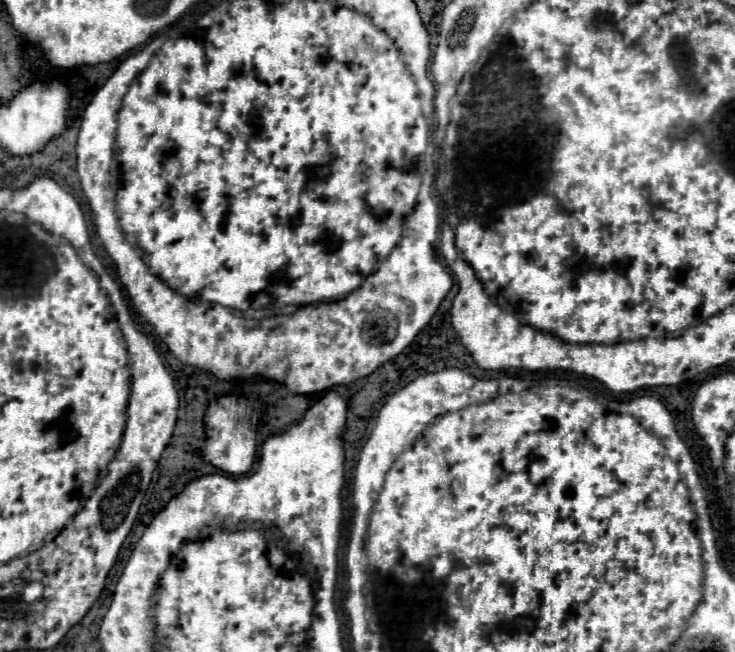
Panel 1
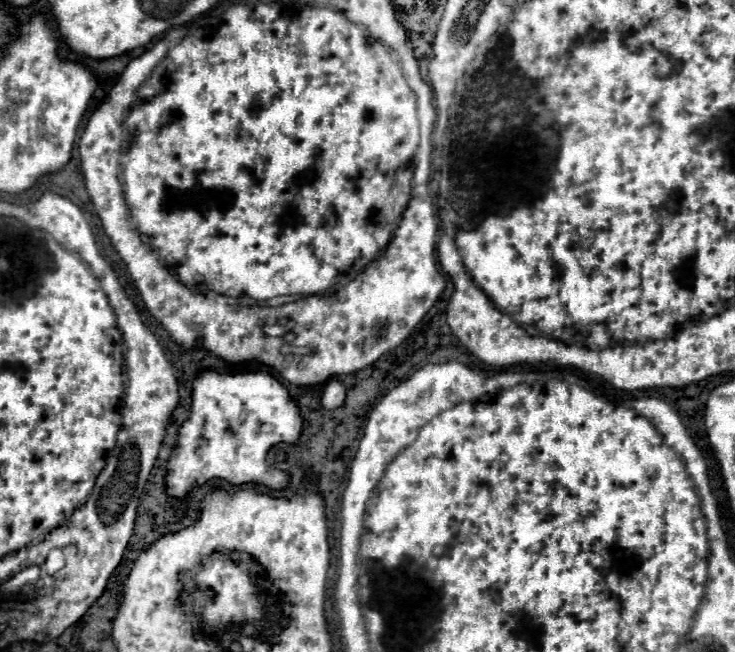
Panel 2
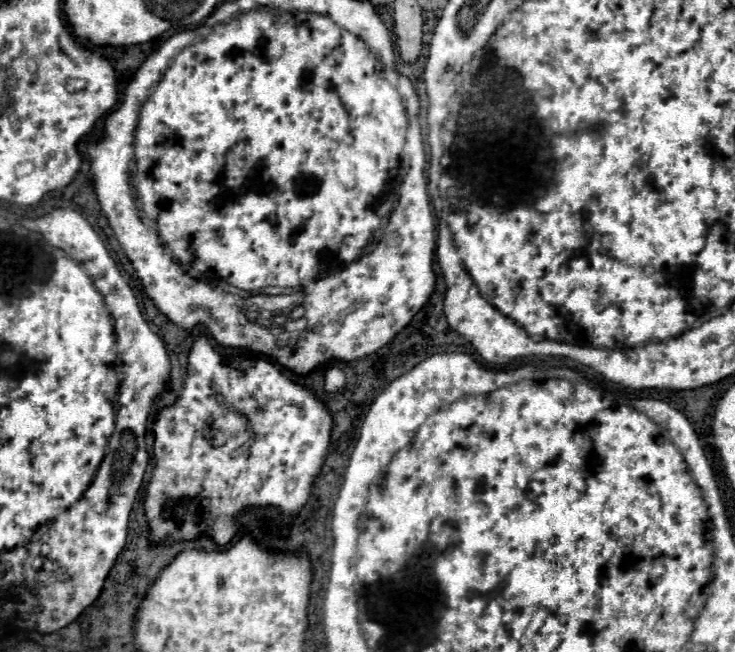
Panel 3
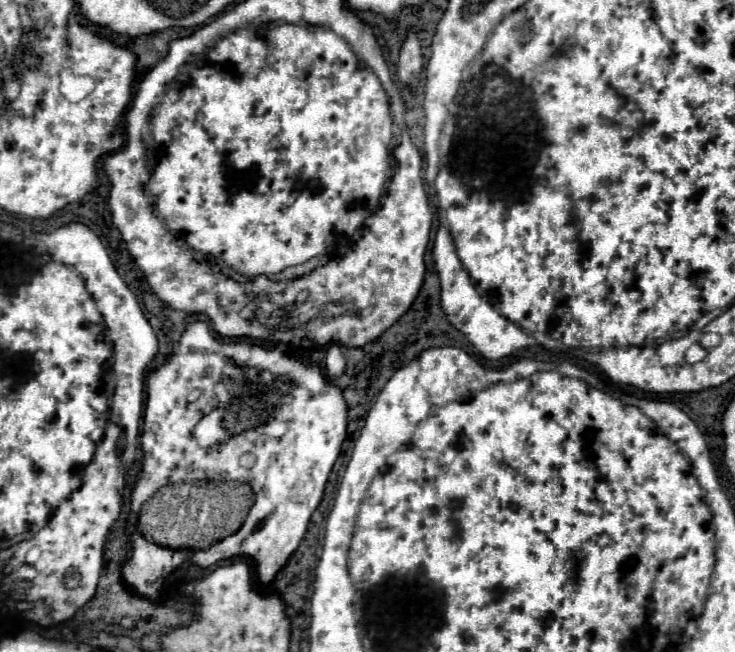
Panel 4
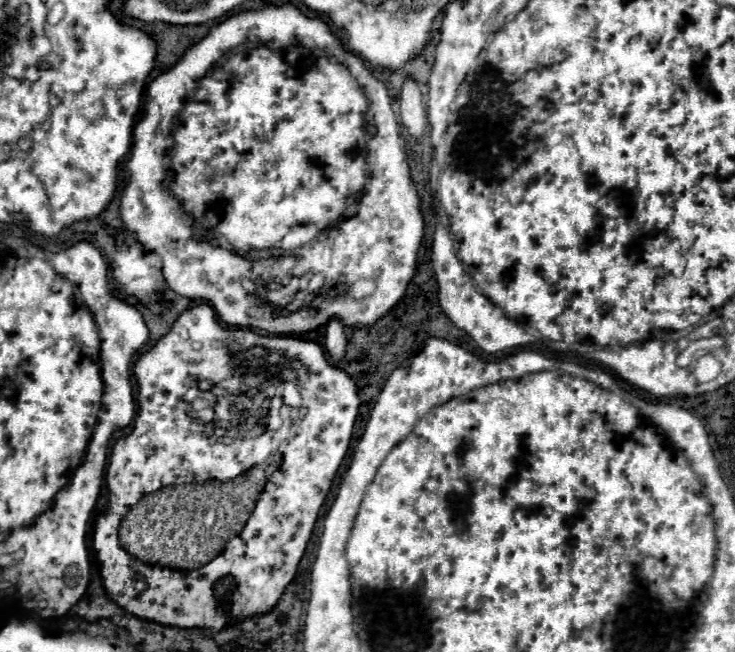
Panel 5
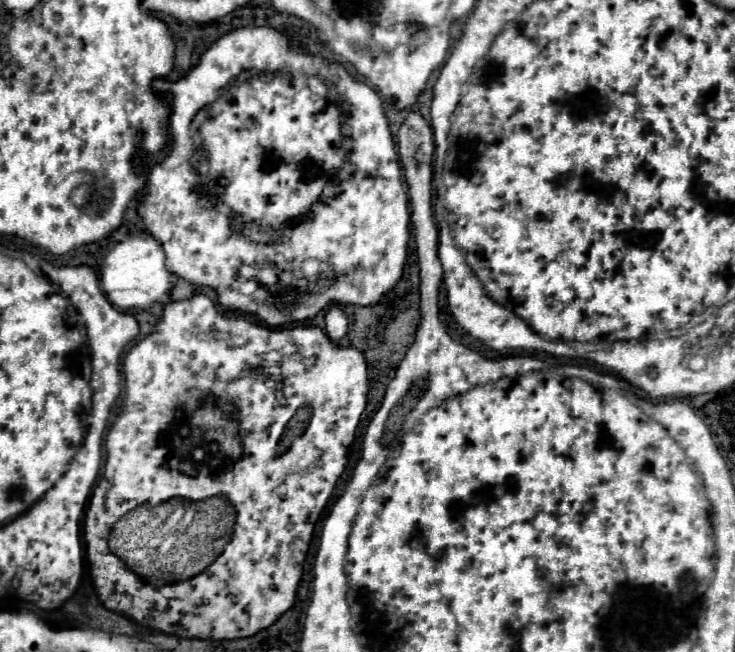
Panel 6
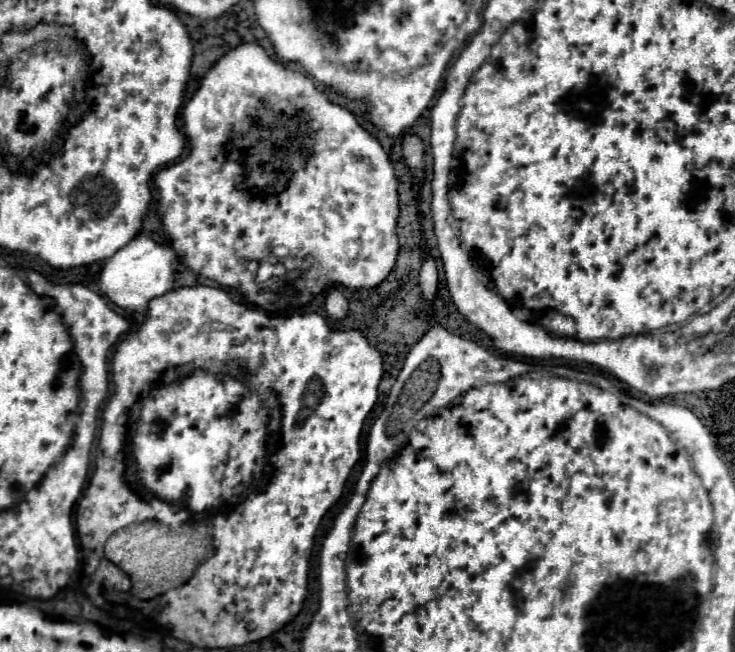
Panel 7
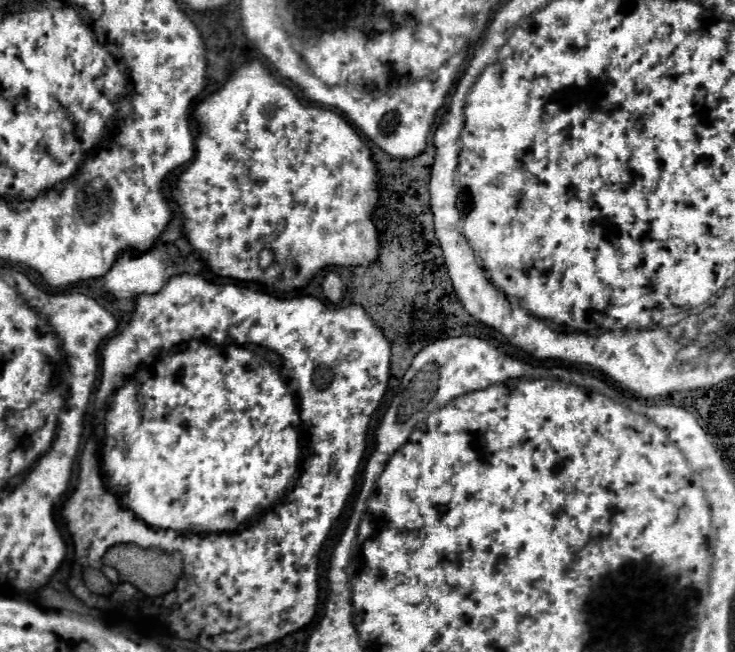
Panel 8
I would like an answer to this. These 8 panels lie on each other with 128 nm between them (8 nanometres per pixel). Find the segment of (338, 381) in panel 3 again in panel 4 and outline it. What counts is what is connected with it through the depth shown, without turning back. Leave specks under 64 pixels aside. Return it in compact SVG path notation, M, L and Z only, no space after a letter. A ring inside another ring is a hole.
M332 344L326 352L326 374L330 378L336 378L336 376L344 374L344 368L346 368L346 360L344 360L342 348L338 344Z

